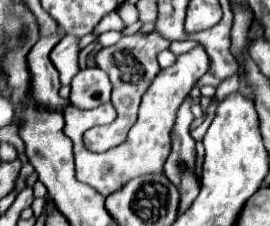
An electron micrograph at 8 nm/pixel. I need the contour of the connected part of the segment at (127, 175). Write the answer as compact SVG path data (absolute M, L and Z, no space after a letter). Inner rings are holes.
M197 46L187 54L177 56L177 62L171 68L161 70L157 74L157 78L153 80L153 84L143 94L141 106L139 106L139 118L133 124L133 128L129 130L127 140L121 146L111 148L103 154L87 150L85 142L83 142L83 134L89 128L103 124L103 104L93 108L93 110L81 110L81 108L75 108L75 106L67 106L65 112L63 112L65 134L73 140L77 180L89 184L99 194L109 196L111 192L117 192L117 188L123 188L125 182L129 182L137 176L163 174L165 160L169 158L171 130L173 130L173 124L175 124L175 118L177 118L177 108L187 98L189 90L197 84L197 80L209 70L209 64L211 64L211 60L209 60L209 54L205 52L203 46Z

